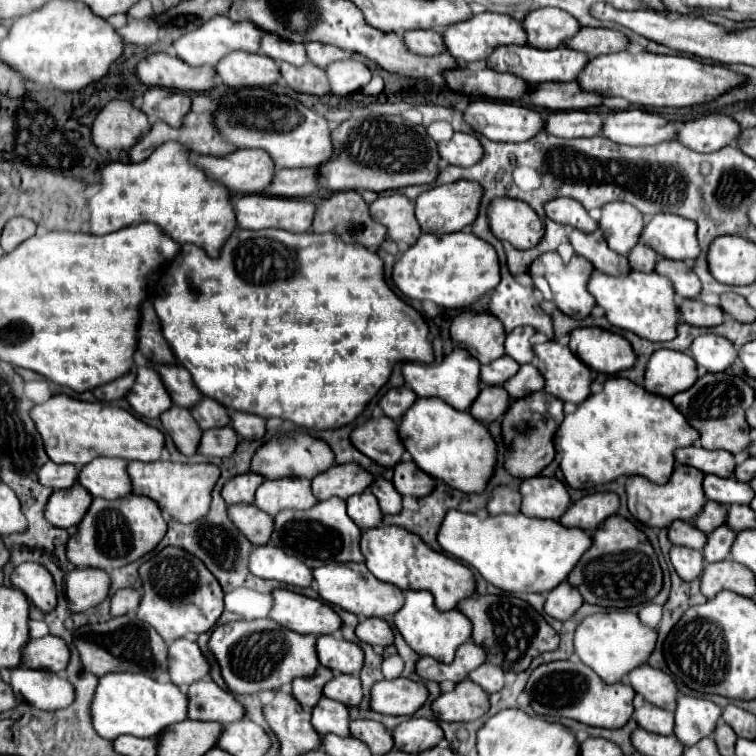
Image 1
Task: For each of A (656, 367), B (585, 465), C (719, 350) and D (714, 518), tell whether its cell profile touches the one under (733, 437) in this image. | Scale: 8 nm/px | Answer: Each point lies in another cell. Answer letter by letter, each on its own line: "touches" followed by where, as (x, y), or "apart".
A: touches (687, 388)
B: touches (686, 419)
C: touches (715, 372)
D: apart

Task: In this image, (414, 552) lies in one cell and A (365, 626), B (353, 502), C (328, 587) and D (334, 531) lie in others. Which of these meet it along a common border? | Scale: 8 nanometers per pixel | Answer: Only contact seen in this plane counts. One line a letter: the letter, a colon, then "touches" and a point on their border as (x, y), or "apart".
A: apart
B: touches (372, 527)
C: touches (380, 579)
D: touches (359, 546)

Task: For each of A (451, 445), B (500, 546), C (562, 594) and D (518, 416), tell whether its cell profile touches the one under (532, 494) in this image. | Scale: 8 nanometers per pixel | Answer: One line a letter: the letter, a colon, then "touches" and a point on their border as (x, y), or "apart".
A: apart
B: touches (538, 517)
C: apart
D: touches (530, 477)

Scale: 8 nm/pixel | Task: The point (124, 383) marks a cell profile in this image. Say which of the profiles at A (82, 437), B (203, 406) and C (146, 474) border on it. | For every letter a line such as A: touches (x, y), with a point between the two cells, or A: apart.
A: touches (105, 401)
B: apart
C: apart

